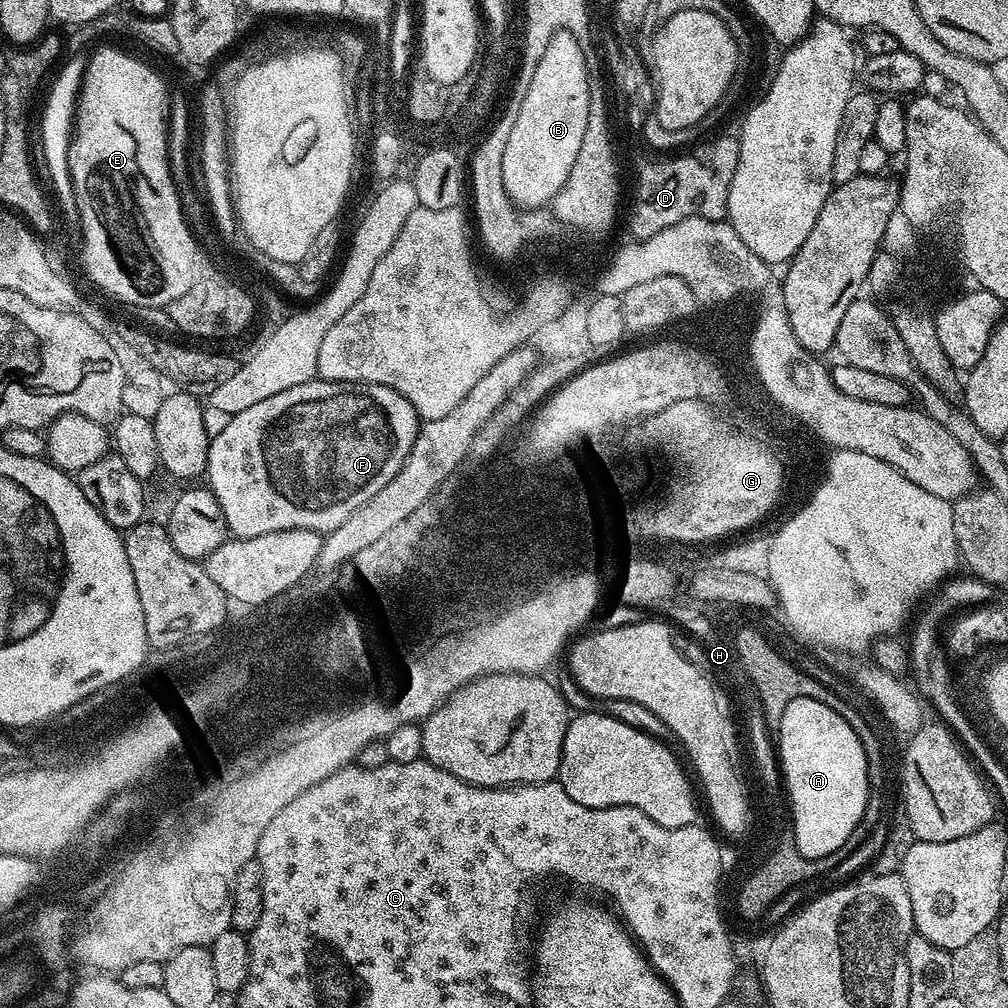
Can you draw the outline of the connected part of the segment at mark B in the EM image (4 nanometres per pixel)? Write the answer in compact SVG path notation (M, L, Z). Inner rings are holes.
M556 32L538 62L529 92L522 98L518 120L511 128L506 151L502 154L502 182L508 199L520 210L551 205L553 198L562 190L583 145L587 118L591 112L591 90L572 92L572 88L560 88L560 84L572 84L572 80L556 76L556 72L572 72L572 68L564 68L564 64L580 60L585 52L585 45L572 32ZM556 88L560 88L560 92L556 92Z

